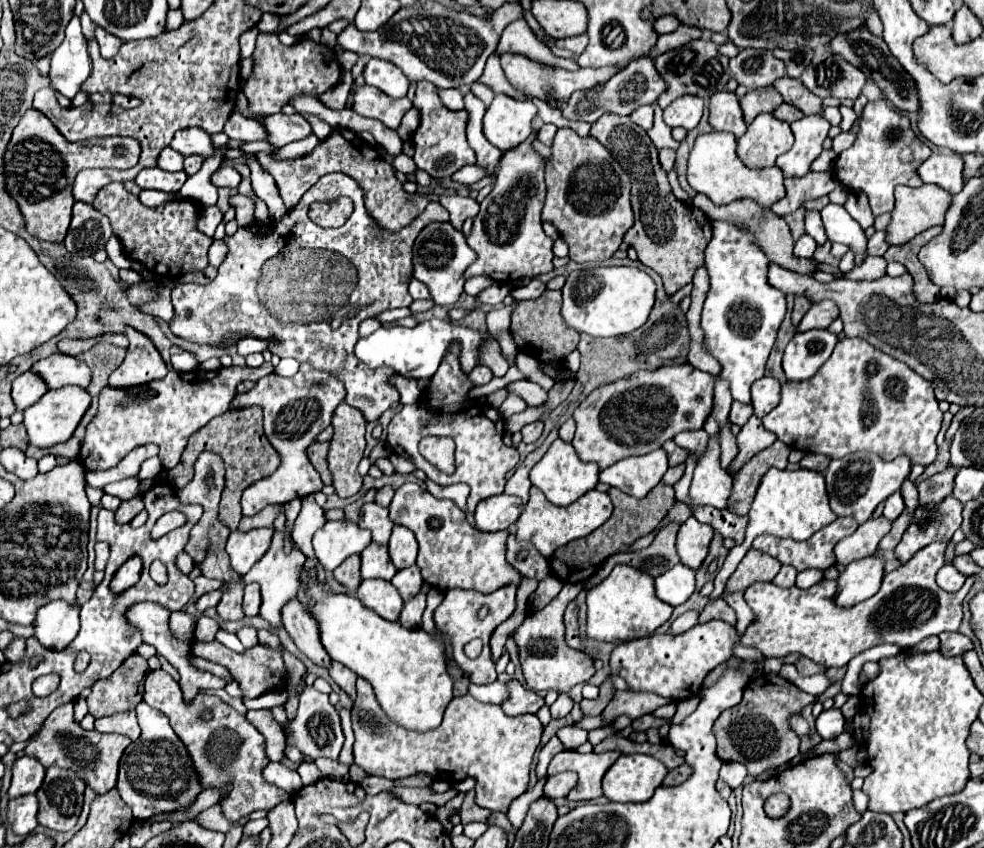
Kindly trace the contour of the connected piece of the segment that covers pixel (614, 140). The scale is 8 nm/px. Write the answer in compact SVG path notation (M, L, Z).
M608 111L598 119L598 123L592 125L590 135L596 137L616 157L632 181L632 209L636 221L626 231L624 243L634 247L638 259L662 277L668 295L676 293L688 285L694 277L694 271L704 265L704 251L712 235L708 217L704 211L696 207L690 209L688 203L682 203L672 195L666 171L658 161L658 149L648 133L632 123L630 117L618 117L616 113Z

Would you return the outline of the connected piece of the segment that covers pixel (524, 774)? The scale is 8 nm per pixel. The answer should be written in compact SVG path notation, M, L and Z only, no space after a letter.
M358 679L356 689L358 697L352 707L352 729L356 737L354 763L368 775L398 779L420 771L440 771L438 779L444 781L476 777L476 803L492 811L506 811L510 801L526 791L532 755L544 729L538 715L518 715L510 719L500 705L482 703L472 695L462 695L450 701L446 719L438 729L416 733L390 723L366 679Z

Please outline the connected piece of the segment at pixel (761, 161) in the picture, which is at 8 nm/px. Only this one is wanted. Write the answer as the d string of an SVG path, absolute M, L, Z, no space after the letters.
M758 115L748 131L738 139L738 157L752 169L772 167L778 155L786 153L794 143L788 123L774 119L774 115Z

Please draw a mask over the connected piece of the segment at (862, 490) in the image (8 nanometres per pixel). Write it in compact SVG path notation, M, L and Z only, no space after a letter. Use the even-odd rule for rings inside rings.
M852 453L842 459L834 459L826 471L830 507L840 517L854 517L858 523L866 523L874 513L876 505L900 489L908 473L910 459L904 455L896 457L894 461L878 459L878 455L874 453Z

